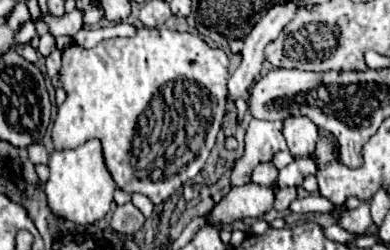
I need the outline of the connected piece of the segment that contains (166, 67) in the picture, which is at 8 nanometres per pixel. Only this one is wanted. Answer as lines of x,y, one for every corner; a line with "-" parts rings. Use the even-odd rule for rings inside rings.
141,27
135,37
113,37
97,43
91,49
83,49
75,43
63,49
59,81
67,93
67,99
57,109
57,117
53,121
51,139
57,151
75,149
89,139
99,139
103,147
103,159
107,171
111,173
115,185
127,193
143,193
155,205
163,203
173,191
177,191
185,181
193,179
205,165
215,137
221,129
221,119
225,115
225,97
227,97
227,55
223,49
211,49
201,37
191,33
179,33
169,29
145,29
-
167,83
195,83
199,87
199,95
207,99
207,123
203,127
195,127
199,131
199,143
187,143
191,151
183,155
183,159
163,159
163,163
155,163
155,143
131,143
131,135
135,135
135,123
139,123
139,115
147,111
147,103
151,103
151,95
159,91
159,87
167,87

